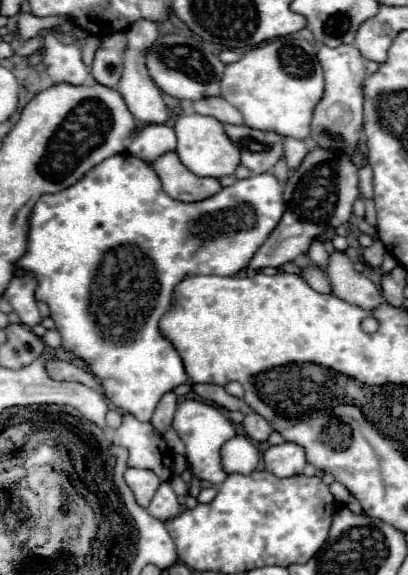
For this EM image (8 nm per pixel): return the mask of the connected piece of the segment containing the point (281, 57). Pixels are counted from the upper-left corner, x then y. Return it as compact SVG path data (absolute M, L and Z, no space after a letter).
M276 39L262 43L248 51L240 61L230 63L226 67L226 73L222 77L222 97L236 105L244 113L244 123L252 129L260 131L274 131L282 137L294 137L294 139L306 139L310 137L310 121L314 107L324 95L324 75L322 67L316 59L318 47L308 41L294 41L294 39Z

